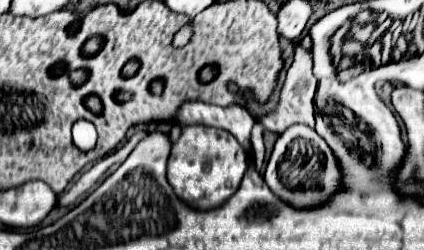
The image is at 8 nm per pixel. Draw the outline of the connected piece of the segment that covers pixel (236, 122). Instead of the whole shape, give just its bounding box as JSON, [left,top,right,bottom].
[175,102,255,144]

